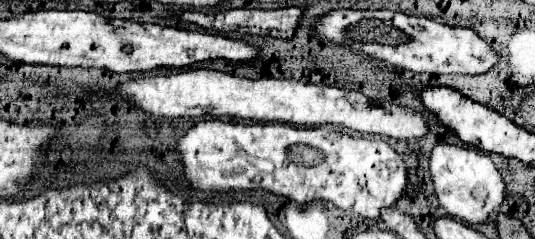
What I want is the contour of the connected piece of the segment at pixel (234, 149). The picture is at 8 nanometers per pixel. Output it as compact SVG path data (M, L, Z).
M198 122L186 132L178 144L178 154L184 162L186 176L196 190L266 190L286 196L298 204L312 200L326 200L342 210L354 210L362 218L378 218L380 210L396 204L408 188L408 170L400 154L396 154L384 140L352 138L328 126L296 128L290 124L232 124L232 122Z

